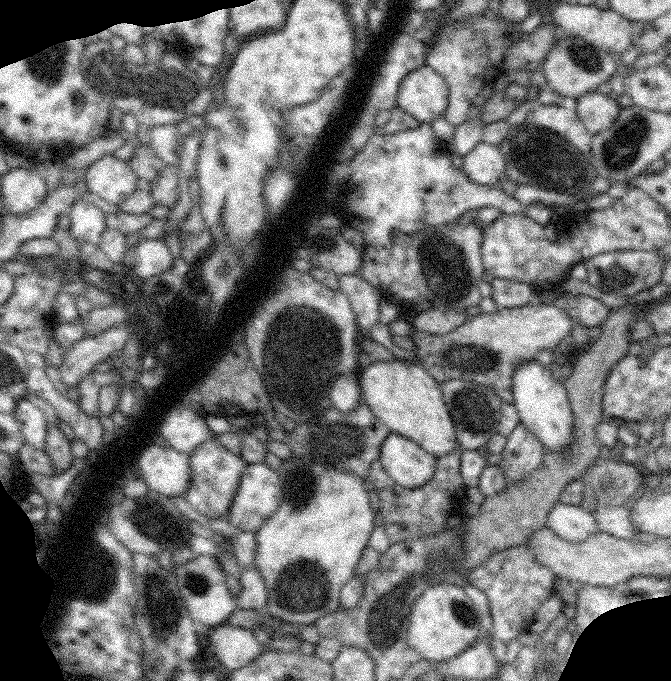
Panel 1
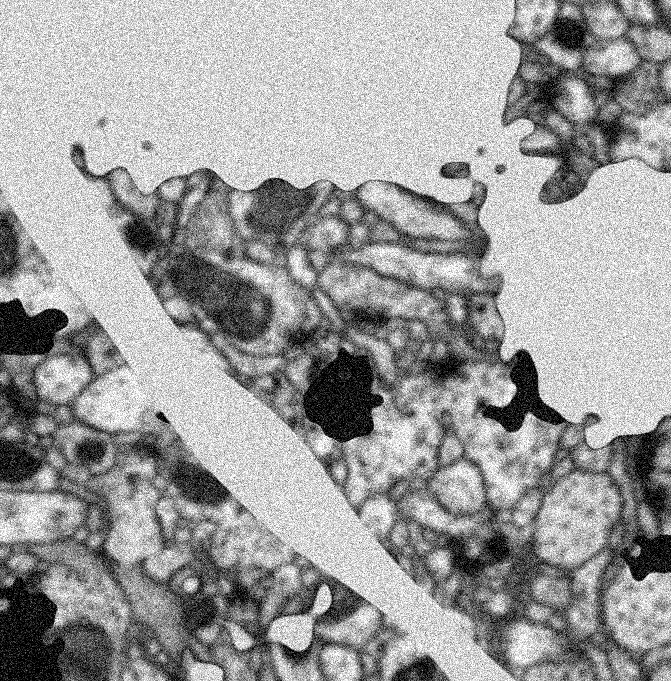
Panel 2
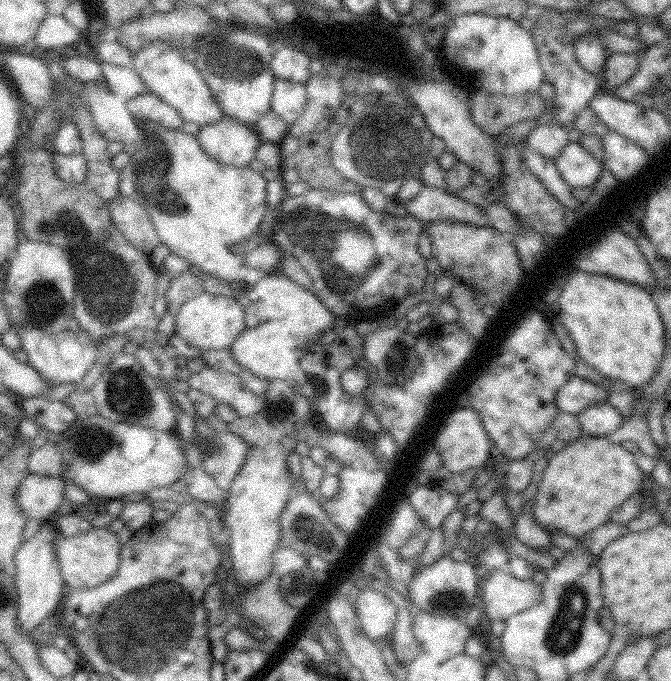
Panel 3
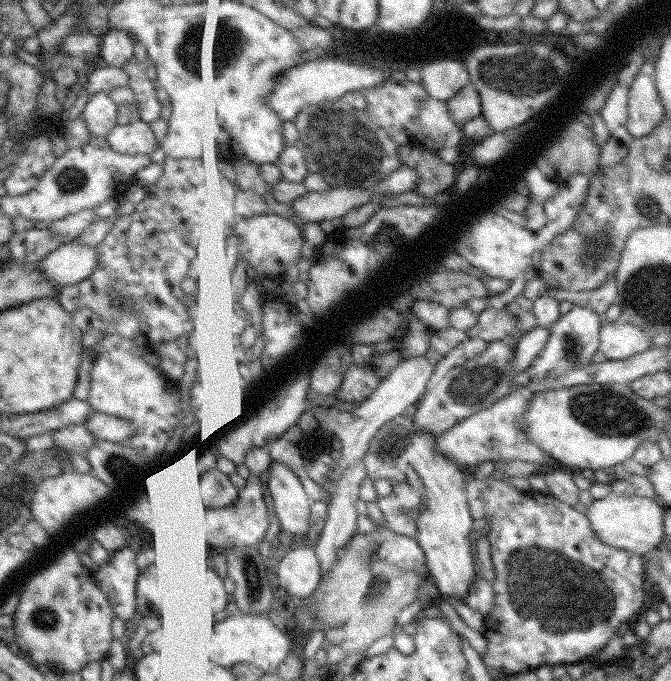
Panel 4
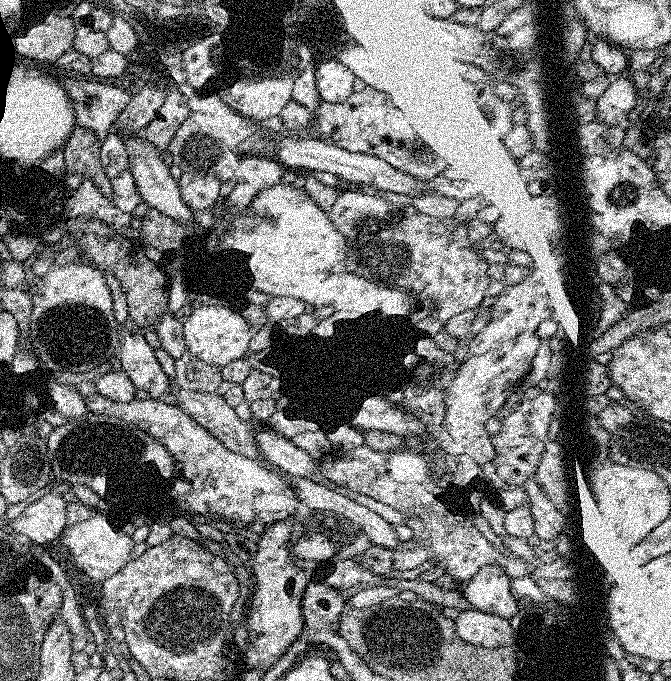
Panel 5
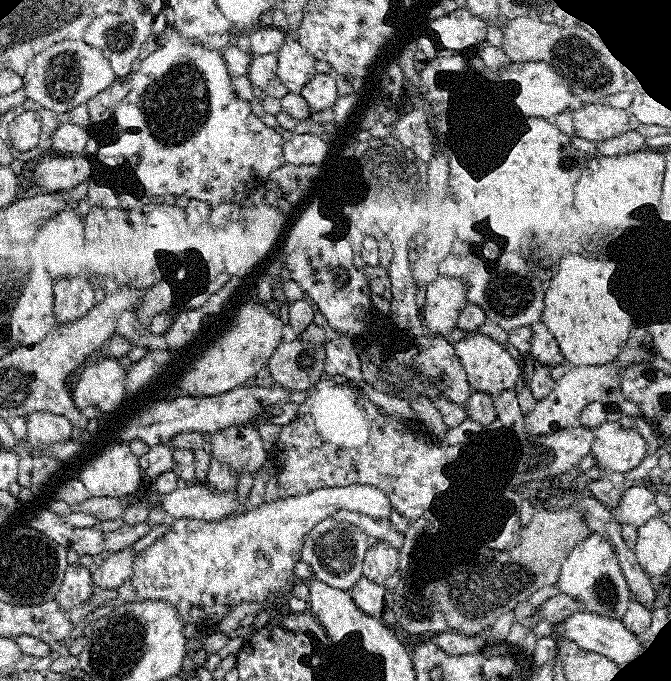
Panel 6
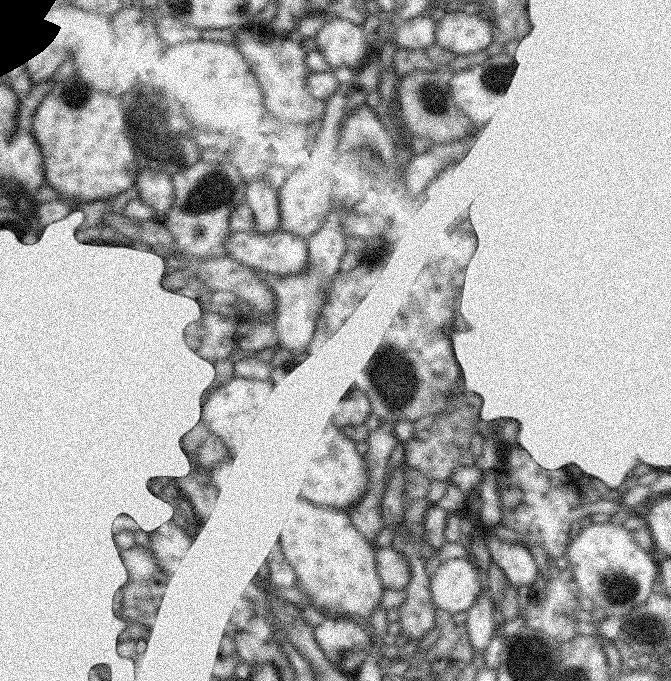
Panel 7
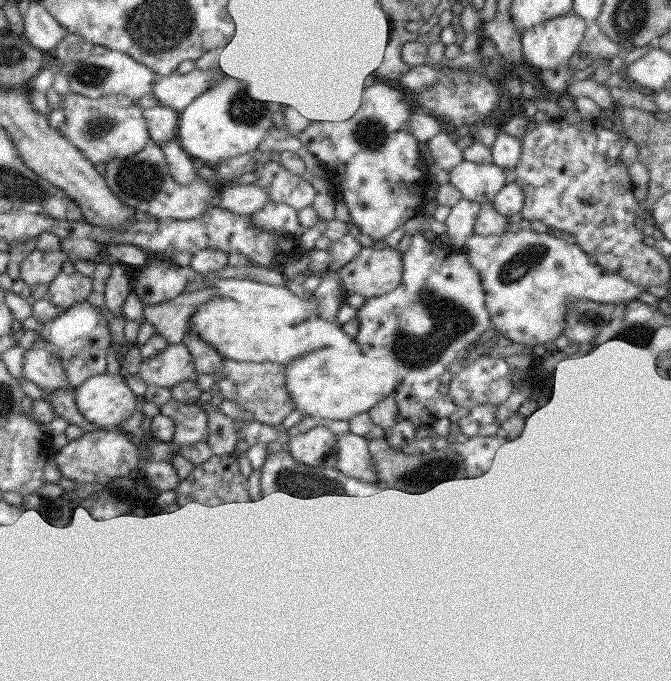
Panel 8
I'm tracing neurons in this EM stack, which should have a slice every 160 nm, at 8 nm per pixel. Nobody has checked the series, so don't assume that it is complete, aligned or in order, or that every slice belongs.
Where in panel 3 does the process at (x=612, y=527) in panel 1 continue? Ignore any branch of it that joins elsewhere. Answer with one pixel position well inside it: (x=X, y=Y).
(x=39, y=497)

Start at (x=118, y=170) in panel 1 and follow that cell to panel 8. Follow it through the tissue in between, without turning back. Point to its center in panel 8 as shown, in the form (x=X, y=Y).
(x=482, y=183)

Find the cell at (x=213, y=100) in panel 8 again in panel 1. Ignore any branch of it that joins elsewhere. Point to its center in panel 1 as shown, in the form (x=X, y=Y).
(x=164, y=469)

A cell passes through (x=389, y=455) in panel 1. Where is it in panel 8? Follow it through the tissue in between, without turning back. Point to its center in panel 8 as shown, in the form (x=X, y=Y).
(x=108, y=401)

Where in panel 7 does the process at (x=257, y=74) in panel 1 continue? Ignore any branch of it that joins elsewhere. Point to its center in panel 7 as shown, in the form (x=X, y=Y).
(x=83, y=135)

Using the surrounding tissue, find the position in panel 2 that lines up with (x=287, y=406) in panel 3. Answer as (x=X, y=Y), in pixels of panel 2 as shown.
(x=137, y=459)

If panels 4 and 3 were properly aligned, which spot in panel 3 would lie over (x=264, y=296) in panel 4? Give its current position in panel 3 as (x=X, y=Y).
(x=478, y=302)

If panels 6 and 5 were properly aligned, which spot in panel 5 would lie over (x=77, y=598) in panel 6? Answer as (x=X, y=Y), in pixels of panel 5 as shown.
(x=95, y=390)

